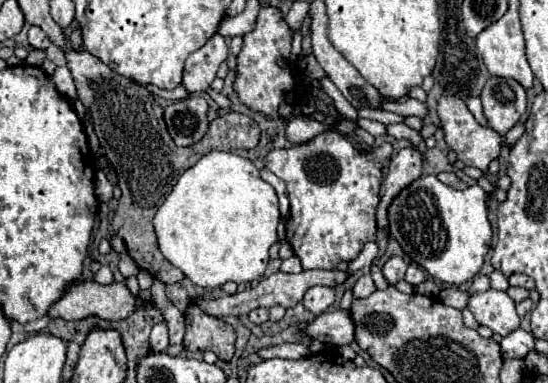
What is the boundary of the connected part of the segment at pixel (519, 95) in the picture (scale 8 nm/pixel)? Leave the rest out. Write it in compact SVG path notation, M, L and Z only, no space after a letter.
M489 78L483 86L481 102L489 126L499 134L507 134L527 110L525 88L513 78Z

